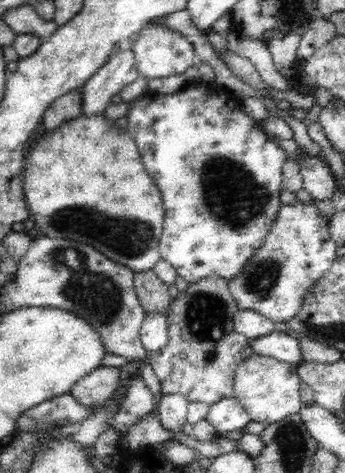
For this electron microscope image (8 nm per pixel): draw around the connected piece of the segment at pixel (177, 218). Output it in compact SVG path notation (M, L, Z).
M198 81L190 82L183 89L169 95L157 95L149 105L145 105L145 109L141 109L141 113L135 111L136 100L129 103L128 112L126 114L128 124L126 130L135 140L139 153L145 164L145 169L149 175L155 179L158 189L161 191L162 201L165 208L165 219L163 219L163 229L160 239L160 259L164 259L171 267L176 269L177 275L181 279L185 279L187 283L198 281L199 278L208 276L209 274L220 274L228 282L234 277L239 270L249 261L250 255L254 253L254 249L260 246L260 242L266 229L272 222L274 214L281 205L280 193L282 191L282 173L283 163L287 161L287 152L281 148L277 137L273 137L271 133L266 131L262 124L257 122L255 118L245 113L237 101L225 103L209 84Z

